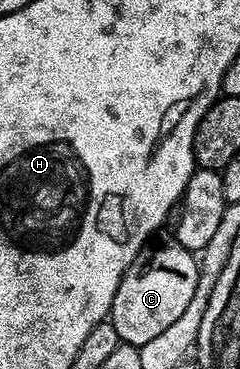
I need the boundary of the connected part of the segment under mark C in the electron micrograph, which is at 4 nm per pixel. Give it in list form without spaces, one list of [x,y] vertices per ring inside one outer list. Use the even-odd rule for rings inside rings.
[[[172,237],[165,243],[155,243],[145,246],[128,266],[118,285],[118,293],[114,293],[110,321],[114,329],[118,329],[121,344],[129,347],[140,348],[163,333],[184,312],[186,305],[190,305],[190,297],[194,297],[198,285],[200,265],[193,252]]]

